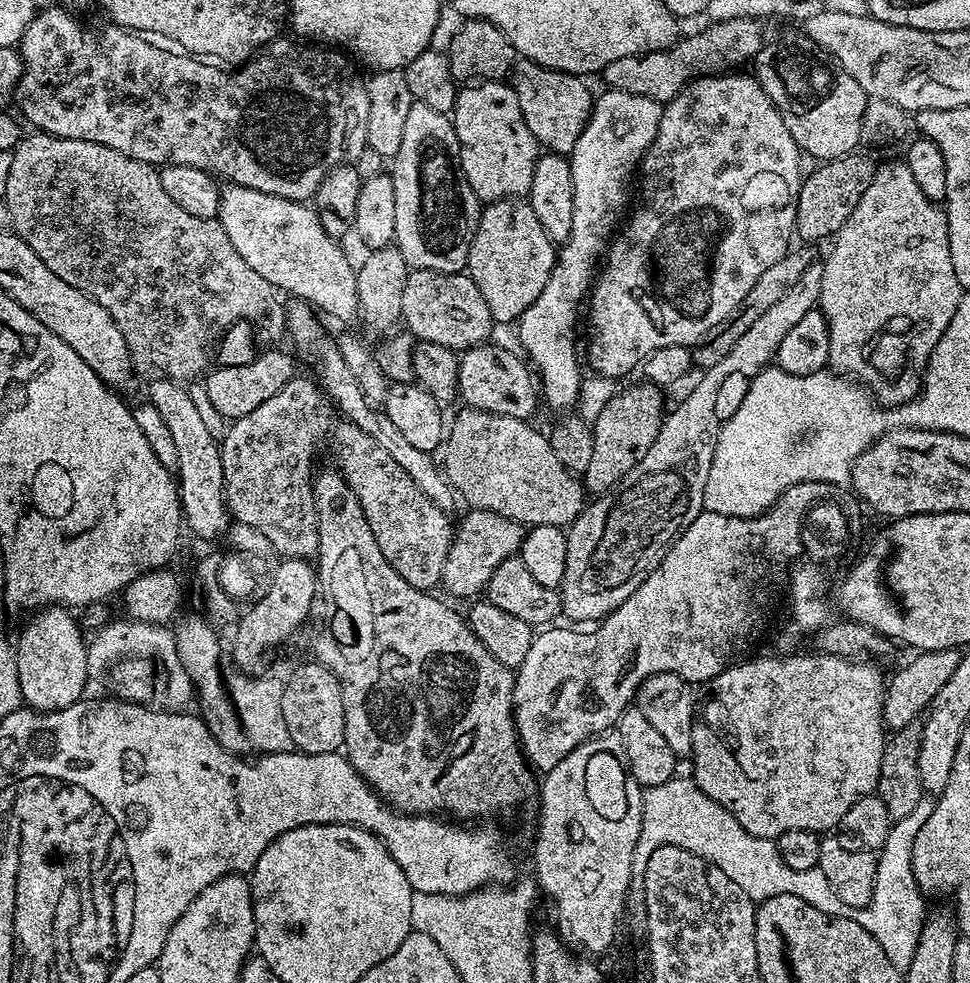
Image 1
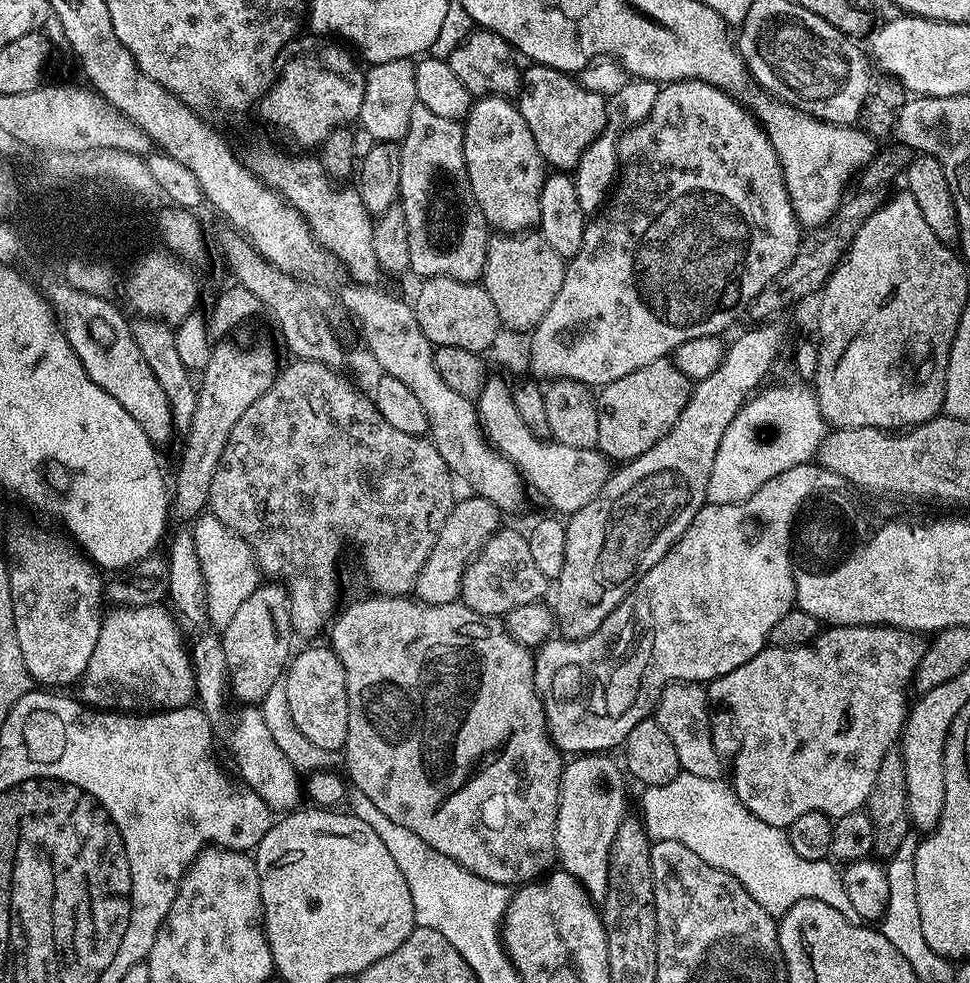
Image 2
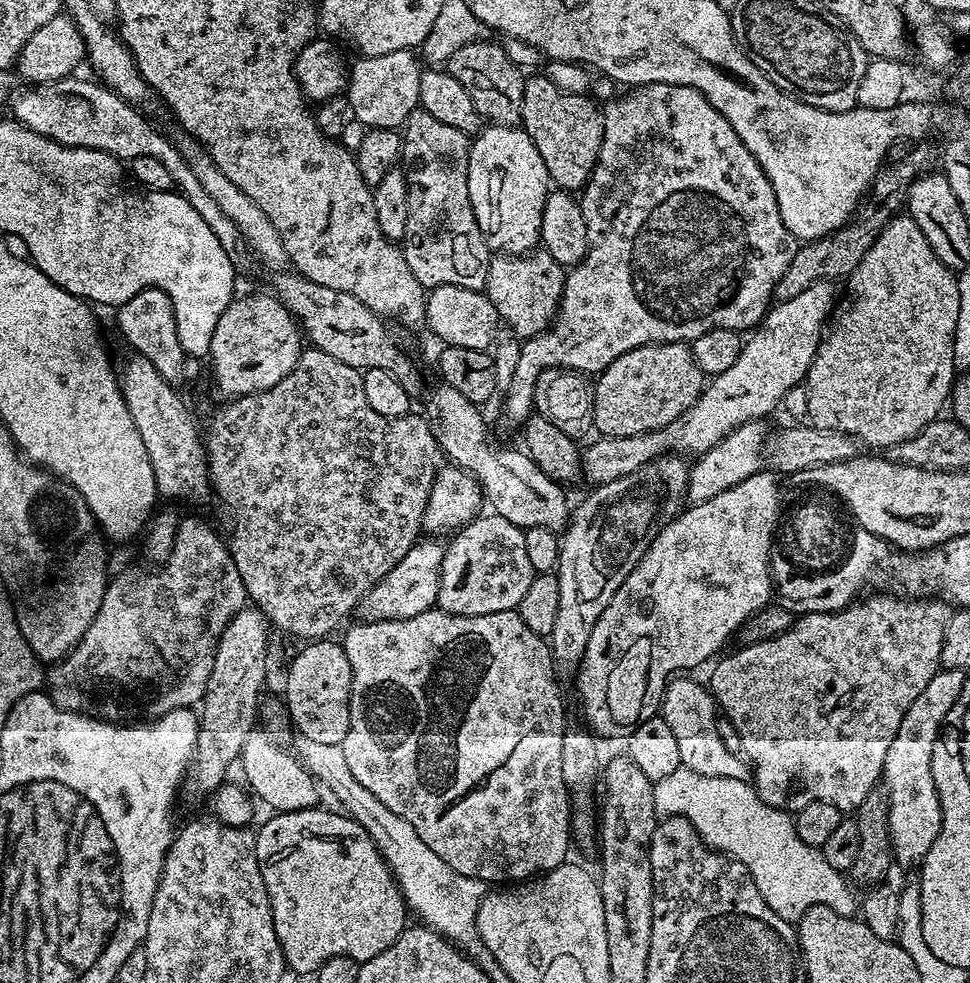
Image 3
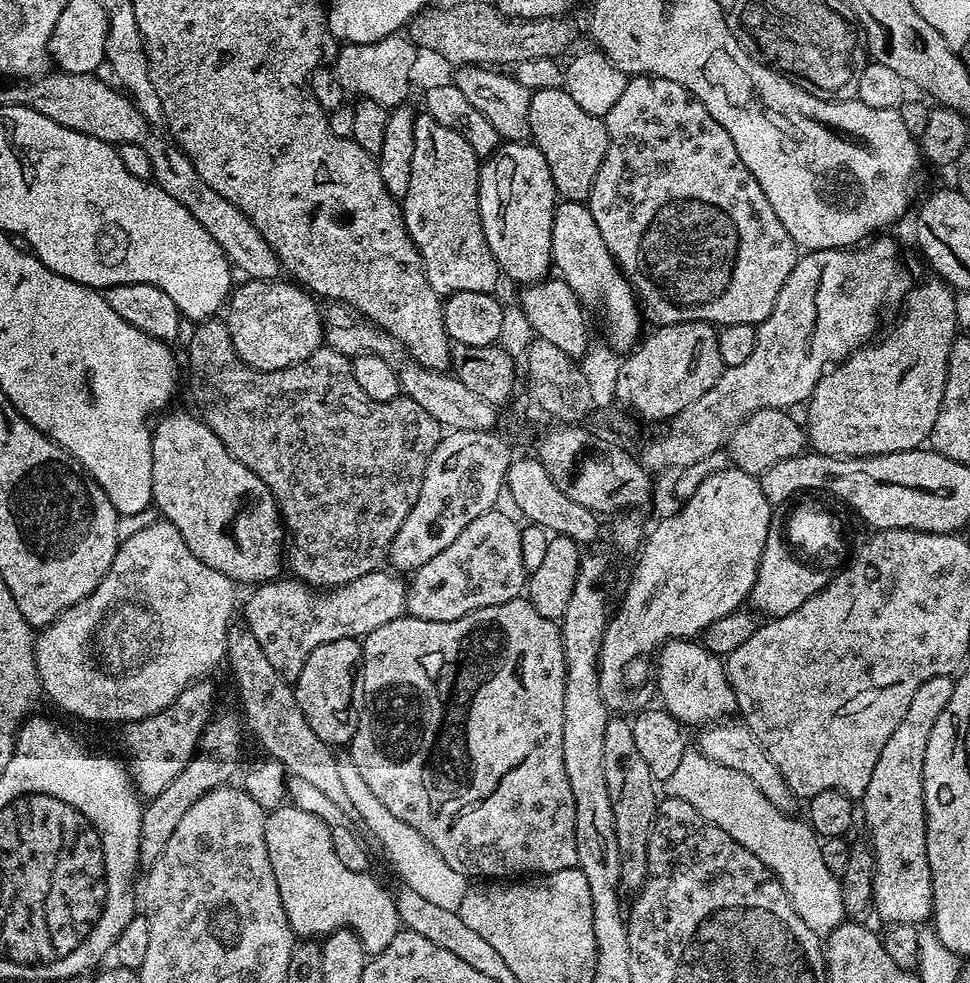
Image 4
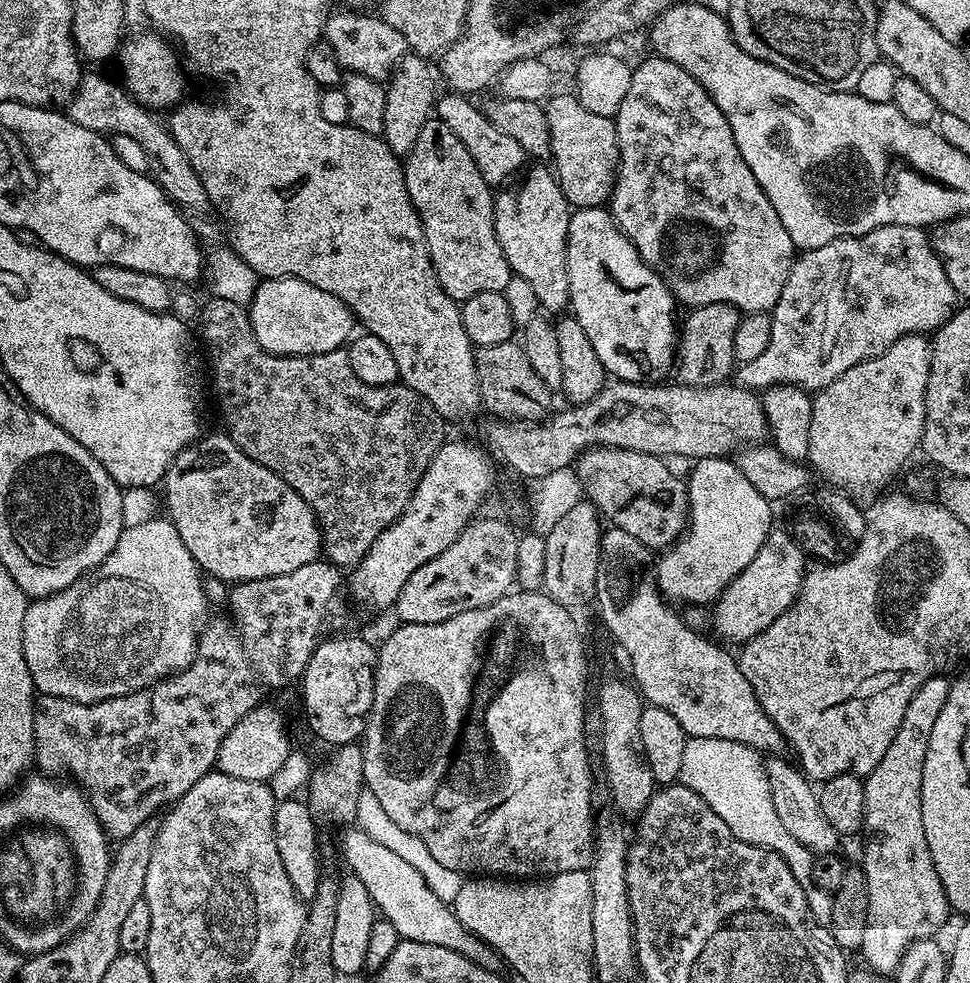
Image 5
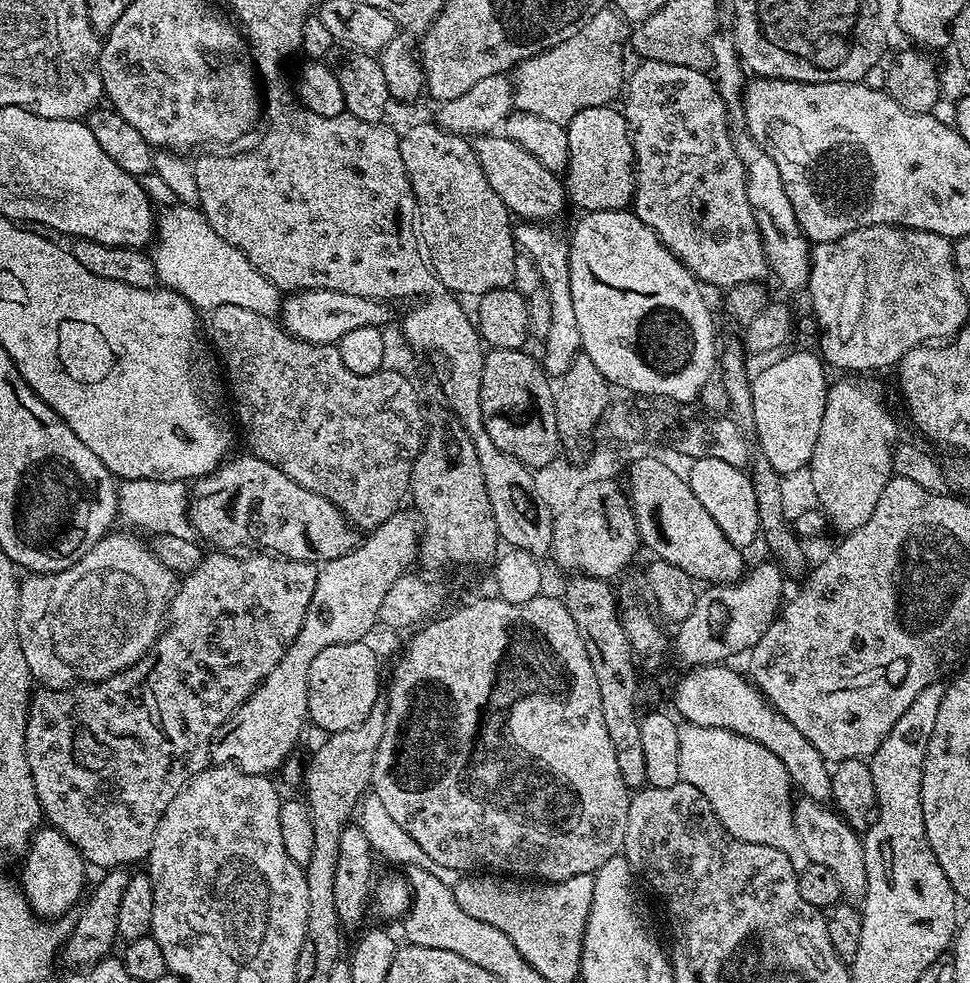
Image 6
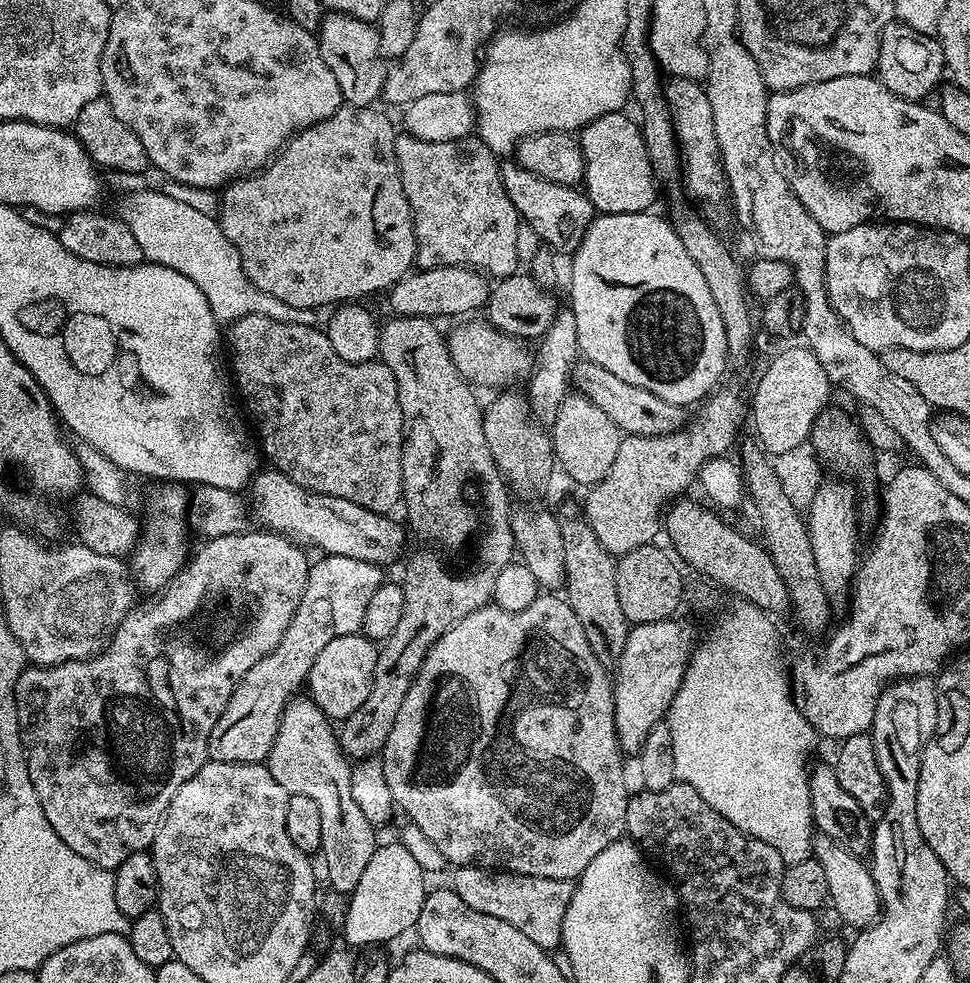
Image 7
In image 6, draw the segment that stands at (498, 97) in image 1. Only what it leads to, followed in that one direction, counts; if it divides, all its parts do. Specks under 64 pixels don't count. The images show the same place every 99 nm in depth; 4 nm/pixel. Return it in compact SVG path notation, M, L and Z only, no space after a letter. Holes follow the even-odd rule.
M520 222L515 225L514 235L517 249L523 255L534 258L541 285L550 294L550 334L542 338L542 363L549 377L559 378L574 362L574 358L581 355L582 349L578 334L578 318L574 315L574 297L570 294L569 241L566 236L564 240L563 234L555 232L552 228L555 227L544 222Z

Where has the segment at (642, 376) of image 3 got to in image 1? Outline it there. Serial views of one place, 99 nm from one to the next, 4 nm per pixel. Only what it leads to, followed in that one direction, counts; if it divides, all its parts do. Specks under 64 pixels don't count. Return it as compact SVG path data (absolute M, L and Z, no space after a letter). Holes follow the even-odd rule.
M641 382L622 392L617 391L602 408L602 414L594 421L594 454L590 457L590 466L582 474L582 483L593 497L603 496L621 480L638 462L642 454L650 450L658 430L664 425L664 408L661 387L649 382Z

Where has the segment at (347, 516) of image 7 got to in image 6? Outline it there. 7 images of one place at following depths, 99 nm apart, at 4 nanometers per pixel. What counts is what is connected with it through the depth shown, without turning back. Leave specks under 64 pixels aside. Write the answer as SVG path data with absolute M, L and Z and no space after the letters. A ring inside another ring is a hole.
M251 454L233 455L208 476L201 476L191 485L189 518L197 537L209 540L216 550L263 550L268 554L284 556L287 560L327 562L352 551L358 543L358 532L347 518L326 498L298 486L282 470L262 462Z

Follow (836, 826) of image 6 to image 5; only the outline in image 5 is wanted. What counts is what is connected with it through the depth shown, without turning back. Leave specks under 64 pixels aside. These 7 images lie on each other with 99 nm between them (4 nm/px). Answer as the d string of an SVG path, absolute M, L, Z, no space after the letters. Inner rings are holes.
M772 754L764 760L764 769L770 782L770 798L774 798L774 810L778 810L778 818L782 818L782 826L793 838L798 838L802 846L806 846L814 854L832 854L842 844L841 836L830 826L826 814L820 809L820 797L807 776L791 759L783 760L780 754Z

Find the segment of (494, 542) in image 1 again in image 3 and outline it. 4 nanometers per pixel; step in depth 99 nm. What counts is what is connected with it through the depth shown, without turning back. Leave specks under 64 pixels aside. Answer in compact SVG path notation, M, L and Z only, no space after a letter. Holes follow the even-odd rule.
M424 538L390 570L390 574L383 576L373 588L364 595L358 605L358 616L361 621L369 620L409 620L423 612L431 612L437 607L438 586L440 585L440 571L444 558L445 545L439 544L439 539Z

